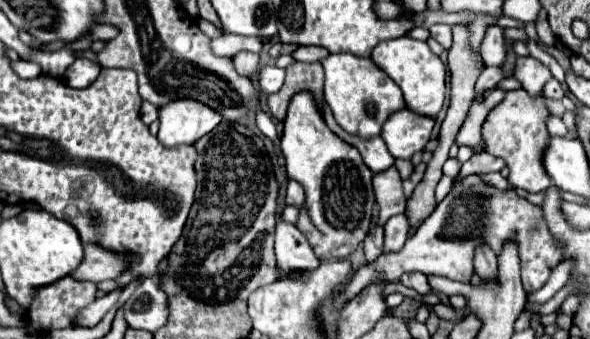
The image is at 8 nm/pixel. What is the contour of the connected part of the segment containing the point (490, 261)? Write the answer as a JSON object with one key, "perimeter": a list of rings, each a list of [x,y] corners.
{"perimeter":[[[476,247],[474,269],[480,277],[492,279],[492,275],[496,273],[496,255],[494,255],[492,247]]]}

